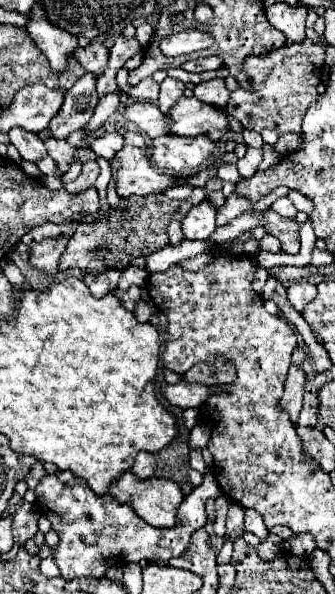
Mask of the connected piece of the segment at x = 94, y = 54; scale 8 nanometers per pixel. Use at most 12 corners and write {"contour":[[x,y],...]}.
{"contour":[[102,42],[76,48],[74,56],[90,74],[100,76],[108,66]]}

